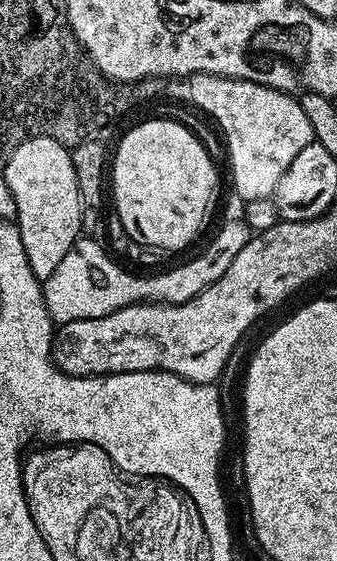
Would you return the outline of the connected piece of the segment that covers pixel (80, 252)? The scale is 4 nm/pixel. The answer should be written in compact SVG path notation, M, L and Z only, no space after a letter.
M241 219L226 221L222 230L210 241L210 246L199 257L170 269L167 273L154 273L151 277L137 277L126 269L121 269L100 246L97 240L80 239L64 255L56 271L48 275L42 287L44 303L50 312L50 318L58 325L76 319L96 319L112 311L120 311L129 305L139 303L161 303L163 305L183 305L188 299L200 295L206 287L228 271L228 263L240 255L240 247L250 240L252 231Z

